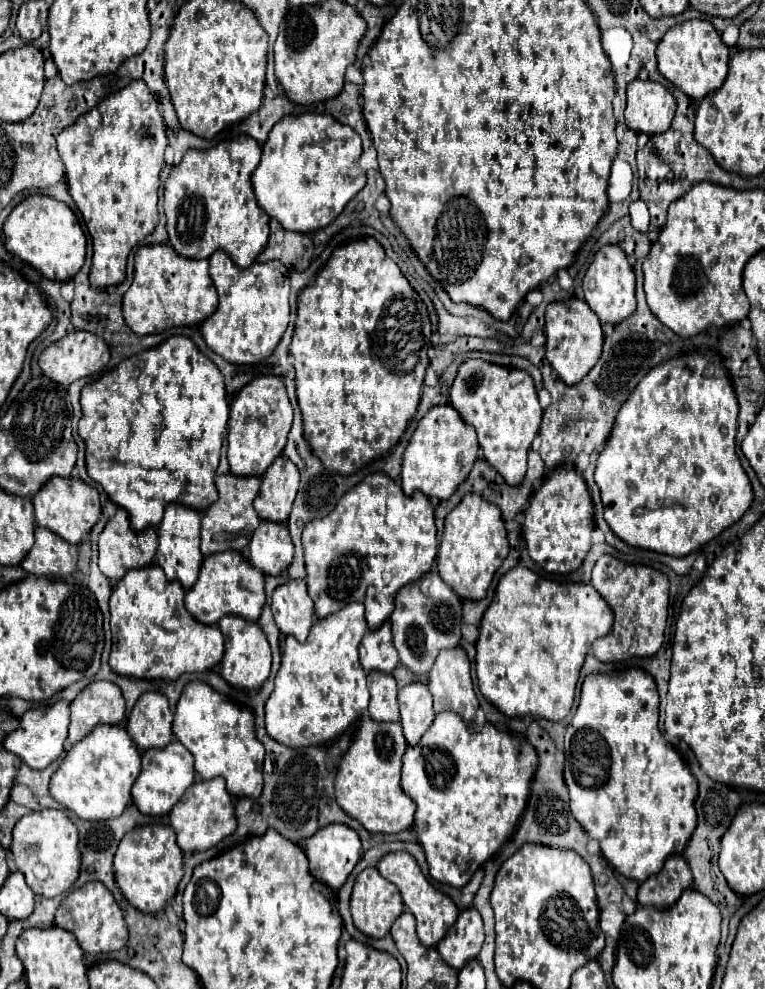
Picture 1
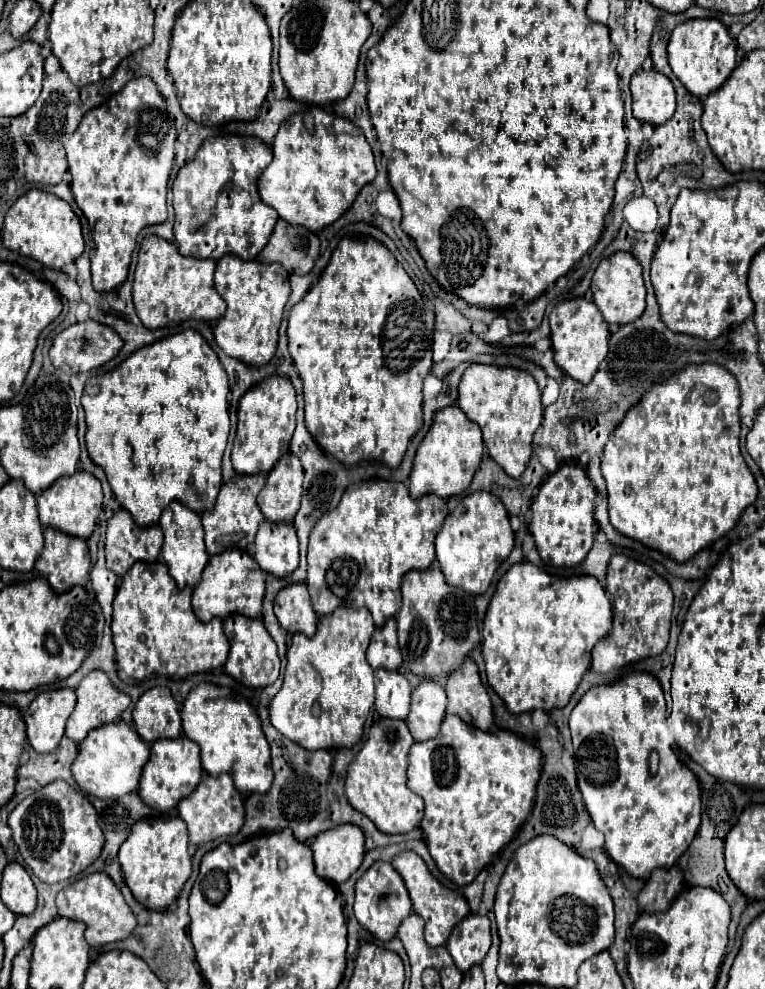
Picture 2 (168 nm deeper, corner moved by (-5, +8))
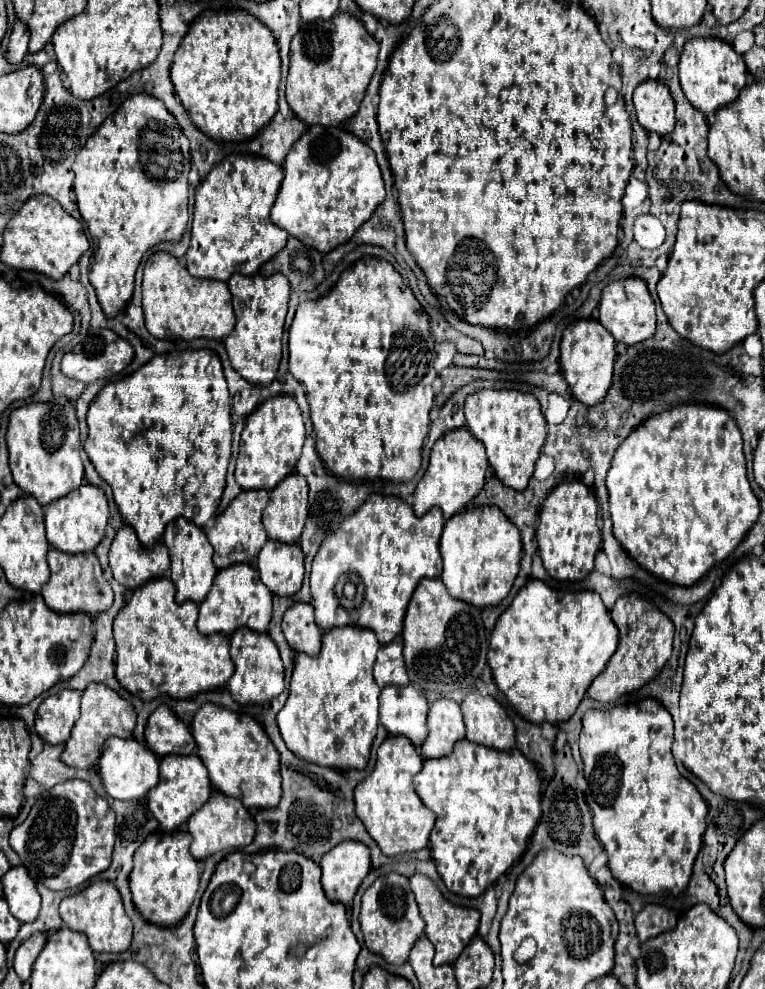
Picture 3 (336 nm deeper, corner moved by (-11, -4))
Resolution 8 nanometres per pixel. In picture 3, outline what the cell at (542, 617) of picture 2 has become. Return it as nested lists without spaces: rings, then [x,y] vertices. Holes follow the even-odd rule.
[[[528,580],[528,584],[518,590],[506,612],[496,620],[490,636],[488,664],[492,668],[496,686],[520,716],[536,724],[560,724],[576,712],[588,686],[606,668],[616,648],[618,628],[612,622],[610,612],[606,610],[598,592],[562,592],[550,588],[542,580]]]

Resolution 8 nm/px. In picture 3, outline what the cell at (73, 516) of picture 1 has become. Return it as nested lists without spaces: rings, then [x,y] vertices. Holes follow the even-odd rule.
[[[82,484],[78,490],[70,492],[68,496],[46,506],[44,520],[46,520],[48,542],[54,548],[68,552],[68,554],[90,552],[104,538],[108,516],[110,516],[110,508],[108,508],[108,500],[106,500],[104,490],[98,486],[92,486],[92,484]]]

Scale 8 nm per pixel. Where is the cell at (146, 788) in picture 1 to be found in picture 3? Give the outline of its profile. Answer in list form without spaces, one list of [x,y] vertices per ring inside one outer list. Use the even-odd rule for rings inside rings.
[[[168,754],[160,760],[160,782],[148,792],[148,808],[160,822],[160,828],[164,832],[172,832],[208,800],[210,792],[212,784],[208,778],[208,770],[196,754]]]

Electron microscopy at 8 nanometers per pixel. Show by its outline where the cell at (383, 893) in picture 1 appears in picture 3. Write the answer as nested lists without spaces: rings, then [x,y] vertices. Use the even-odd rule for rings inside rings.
[[[390,872],[374,880],[374,884],[362,896],[360,928],[370,952],[382,954],[392,964],[404,964],[408,960],[412,944],[424,934],[424,920],[418,912],[418,904],[406,876]]]

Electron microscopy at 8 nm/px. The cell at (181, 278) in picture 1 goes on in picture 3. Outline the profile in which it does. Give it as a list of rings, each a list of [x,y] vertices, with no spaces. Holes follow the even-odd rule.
[[[156,252],[146,260],[142,280],[142,308],[146,328],[156,338],[226,338],[234,328],[232,296],[226,282],[202,280],[188,274],[186,266],[168,252]]]

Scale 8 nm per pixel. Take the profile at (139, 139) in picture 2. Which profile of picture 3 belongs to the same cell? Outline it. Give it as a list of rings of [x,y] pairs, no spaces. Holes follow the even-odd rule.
[[[130,96],[88,138],[74,160],[74,194],[96,246],[90,282],[106,316],[126,308],[142,254],[158,242],[176,242],[188,224],[190,146],[166,106],[148,96]]]

